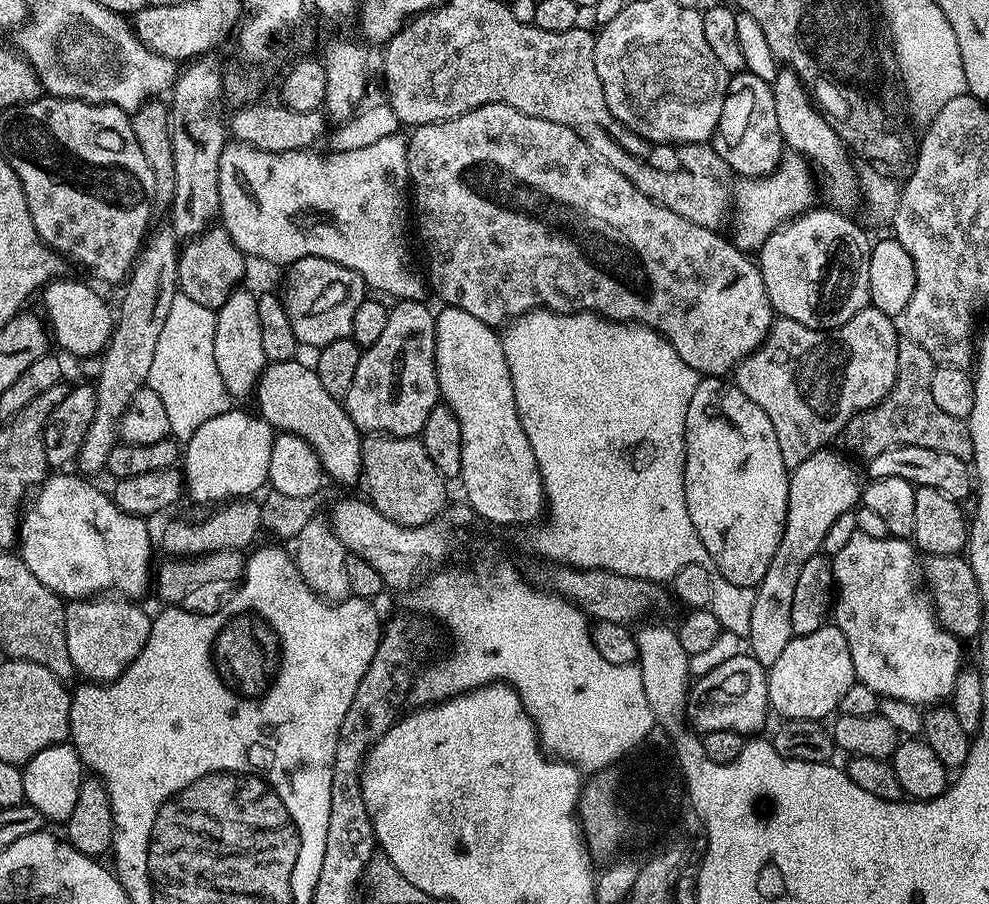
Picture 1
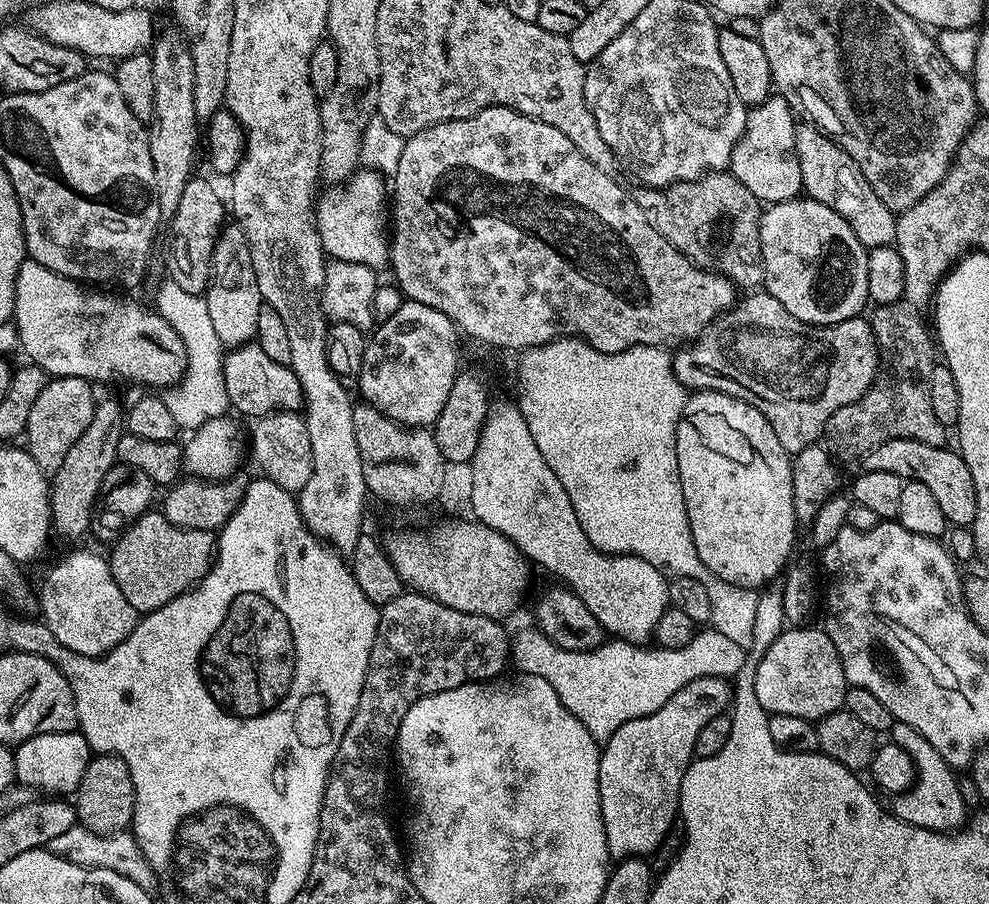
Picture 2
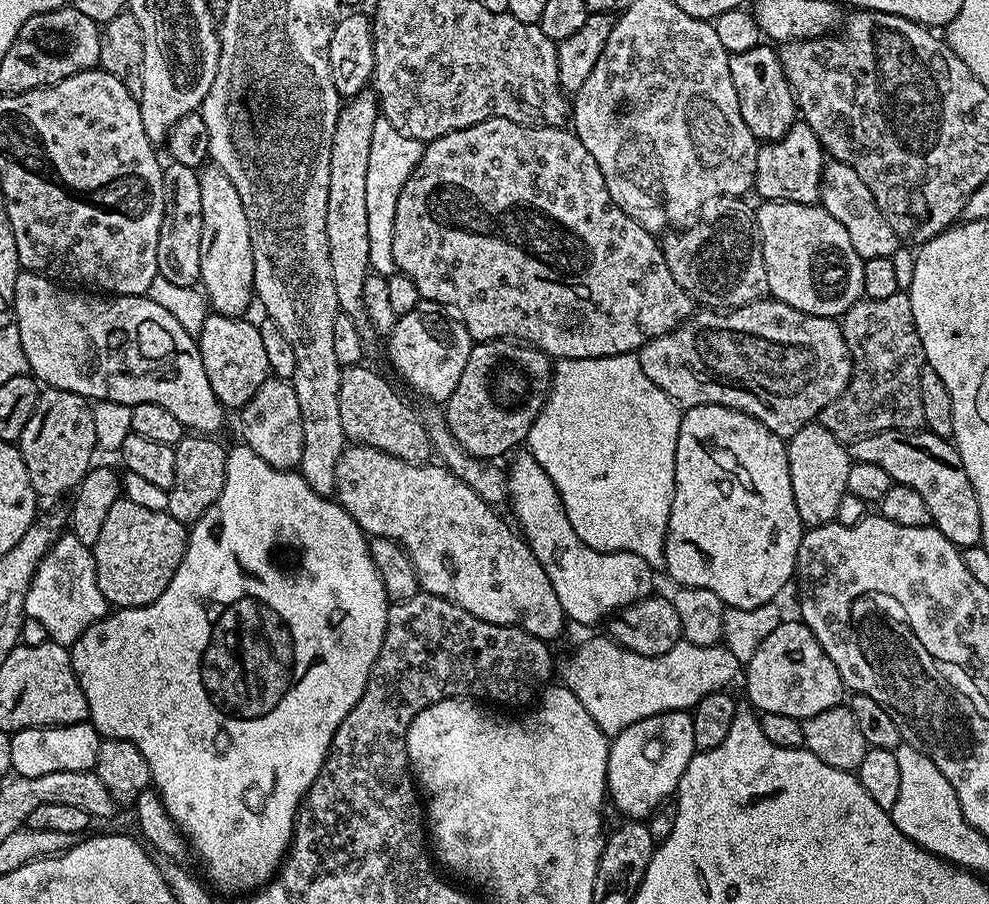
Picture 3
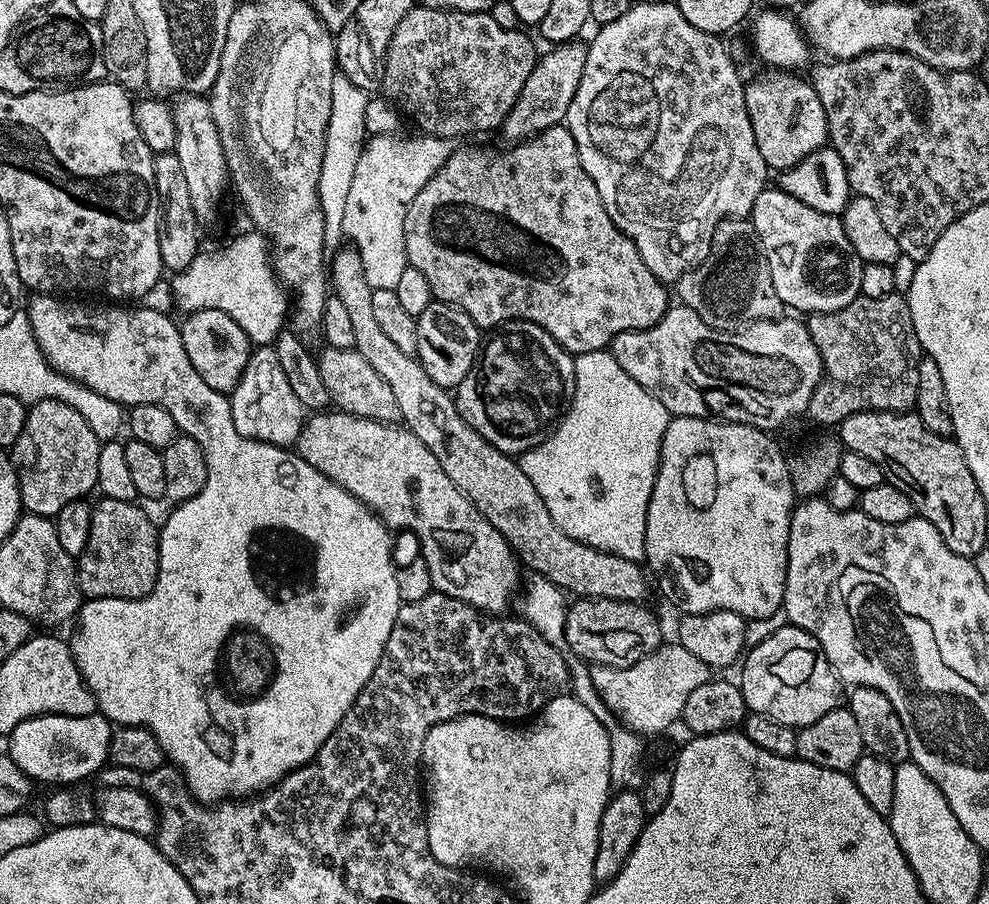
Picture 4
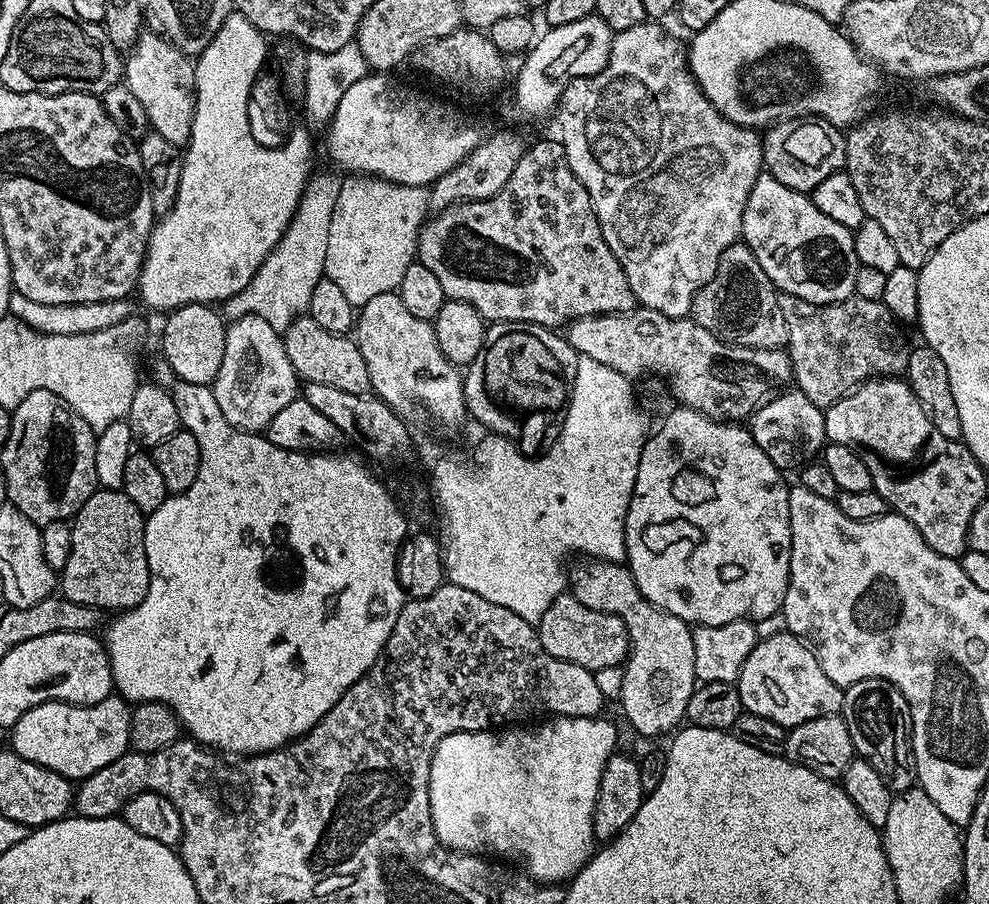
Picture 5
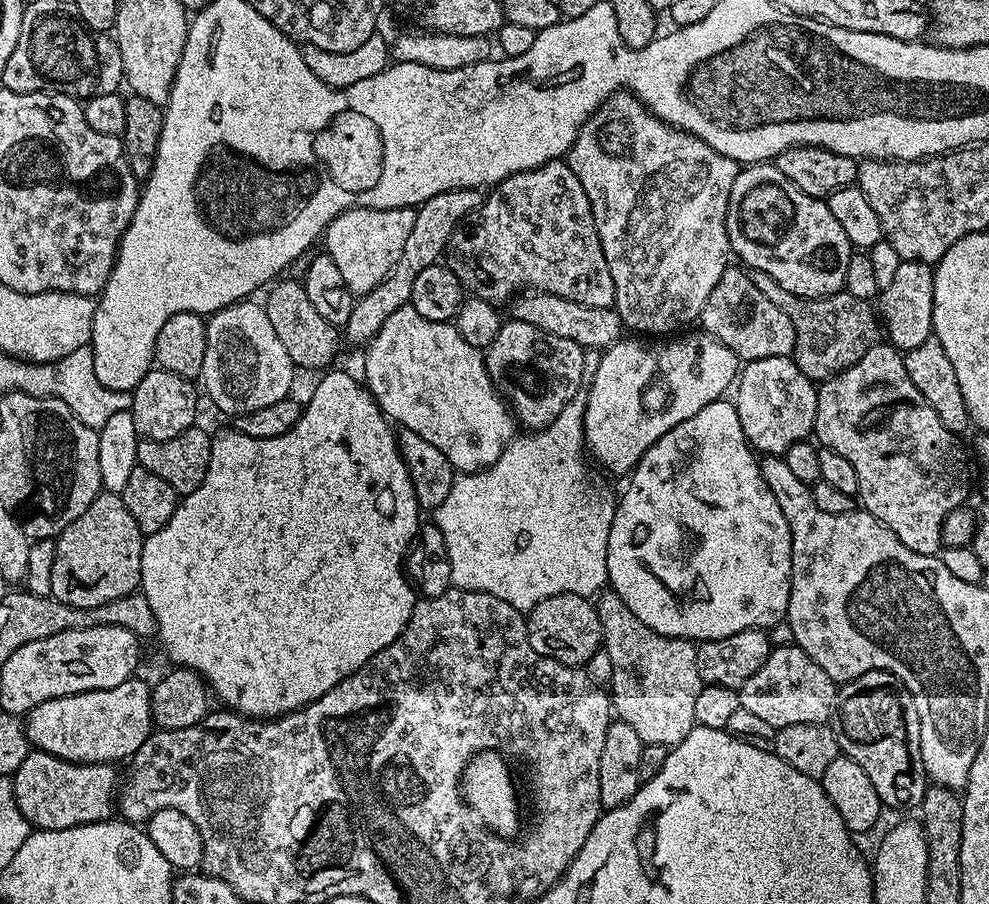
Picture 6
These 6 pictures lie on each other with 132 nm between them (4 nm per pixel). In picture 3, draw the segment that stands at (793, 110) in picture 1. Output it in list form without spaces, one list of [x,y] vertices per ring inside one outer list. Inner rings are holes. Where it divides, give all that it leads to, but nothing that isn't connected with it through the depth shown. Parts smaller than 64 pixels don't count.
[[[833,159],[825,163],[820,183],[820,204],[830,215],[838,218],[842,226],[846,226],[846,234],[850,234],[850,242],[854,250],[858,250],[861,260],[892,257],[897,248],[901,247],[902,242],[894,230],[890,230],[890,222],[882,218],[882,210],[878,210],[874,194],[870,194],[866,182],[862,182],[862,178],[858,178],[858,173],[850,170],[850,166]]]

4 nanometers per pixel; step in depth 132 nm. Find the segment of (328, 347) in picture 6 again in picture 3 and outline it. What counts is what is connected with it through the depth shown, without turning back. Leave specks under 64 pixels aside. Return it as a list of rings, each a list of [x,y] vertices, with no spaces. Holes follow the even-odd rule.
[[[363,363],[345,367],[338,386],[338,410],[342,413],[342,430],[352,444],[365,444],[374,450],[402,458],[408,464],[423,464],[433,455],[432,443],[424,429],[419,411],[415,412],[384,376]]]

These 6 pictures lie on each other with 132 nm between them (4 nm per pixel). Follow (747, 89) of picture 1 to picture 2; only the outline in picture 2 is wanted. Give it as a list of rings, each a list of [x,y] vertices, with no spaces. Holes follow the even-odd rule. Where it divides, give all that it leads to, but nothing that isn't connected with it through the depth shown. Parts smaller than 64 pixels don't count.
[[[770,94],[762,103],[748,108],[744,133],[732,150],[730,172],[765,205],[794,200],[804,192],[796,153],[797,123],[797,113],[779,94]]]

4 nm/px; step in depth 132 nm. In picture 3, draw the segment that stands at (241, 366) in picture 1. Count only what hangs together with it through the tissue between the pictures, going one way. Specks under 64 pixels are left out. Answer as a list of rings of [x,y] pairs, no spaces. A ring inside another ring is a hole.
[[[204,166],[199,169],[200,185],[202,186],[202,246],[204,253],[200,256],[200,284],[202,291],[208,298],[211,311],[217,316],[239,316],[243,317],[244,312],[251,304],[254,304],[254,254],[250,246],[250,222],[246,222],[246,210],[242,206],[242,198],[238,198],[238,190],[234,190],[234,182],[226,178],[226,174],[215,166]]]

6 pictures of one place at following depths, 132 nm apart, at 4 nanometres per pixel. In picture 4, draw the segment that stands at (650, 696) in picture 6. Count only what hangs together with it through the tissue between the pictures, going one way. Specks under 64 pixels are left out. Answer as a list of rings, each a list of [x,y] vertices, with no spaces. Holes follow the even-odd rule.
[[[340,246],[333,252],[336,253],[333,256],[331,253],[330,256],[330,288],[348,311],[354,329],[356,351],[362,354],[362,358],[366,358],[366,362],[370,362],[370,366],[374,366],[374,370],[378,370],[378,374],[382,374],[382,382],[390,386],[394,399],[398,401],[400,420],[424,443],[426,450],[430,450],[430,454],[438,458],[438,466],[446,470],[450,482],[454,482],[454,486],[458,486],[458,490],[462,490],[462,494],[466,494],[466,498],[470,498],[475,508],[487,518],[490,526],[494,526],[494,530],[498,530],[498,534],[506,538],[521,565],[527,571],[529,568],[529,573],[545,576],[550,583],[565,593],[573,592],[573,597],[576,598],[643,601],[645,599],[643,596],[648,592],[649,580],[645,569],[635,560],[615,556],[589,544],[578,542],[556,525],[554,518],[550,518],[550,510],[546,510],[546,502],[542,502],[538,490],[534,490],[534,482],[530,482],[530,478],[522,474],[519,463],[509,453],[498,450],[490,442],[486,442],[486,438],[482,438],[478,430],[471,428],[462,418],[453,393],[438,386],[438,382],[434,382],[434,378],[426,374],[419,360],[409,353],[398,350],[398,346],[382,331],[382,326],[378,326],[374,315],[372,287],[370,282],[366,282],[366,273],[362,270],[362,258],[358,258],[355,248]]]

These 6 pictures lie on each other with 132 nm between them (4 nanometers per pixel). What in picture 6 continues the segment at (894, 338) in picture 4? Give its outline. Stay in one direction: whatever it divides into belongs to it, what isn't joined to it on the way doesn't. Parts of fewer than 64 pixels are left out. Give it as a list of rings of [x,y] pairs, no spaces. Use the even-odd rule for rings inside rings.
[[[753,271],[751,277],[754,286],[758,286],[758,290],[762,290],[762,294],[766,294],[766,298],[794,322],[794,362],[802,374],[814,382],[823,382],[854,366],[854,362],[881,339],[882,324],[877,309],[867,300],[854,298],[854,294],[843,290],[829,296],[799,296],[786,290],[786,286],[778,286],[778,282],[765,272]]]

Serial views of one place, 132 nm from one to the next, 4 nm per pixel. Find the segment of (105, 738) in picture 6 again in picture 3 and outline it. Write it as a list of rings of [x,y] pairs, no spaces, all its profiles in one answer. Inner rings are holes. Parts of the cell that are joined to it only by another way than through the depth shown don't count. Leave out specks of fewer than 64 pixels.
[[[88,722],[58,724],[55,728],[27,728],[11,733],[11,738],[11,771],[26,778],[38,778],[38,774],[54,774],[58,770],[93,771],[102,739],[100,733]]]

